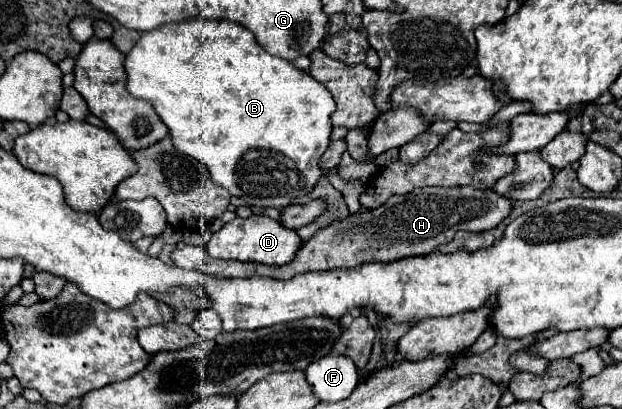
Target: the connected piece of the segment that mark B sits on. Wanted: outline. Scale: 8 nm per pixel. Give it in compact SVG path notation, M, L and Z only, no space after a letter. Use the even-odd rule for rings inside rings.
M197 19L191 23L165 23L161 27L157 27L155 31L147 31L141 35L141 39L135 43L135 47L129 51L127 59L125 59L125 71L127 71L127 89L133 97L139 99L147 99L153 103L157 115L161 117L161 121L169 127L171 131L171 139L175 149L179 149L185 155L191 155L195 159L199 159L201 163L207 165L213 181L221 187L225 187L231 195L241 197L249 207L287 207L293 203L293 199L297 197L305 197L313 191L315 183L319 181L319 177L323 175L321 167L319 167L319 157L325 153L329 141L331 141L331 113L335 111L335 101L331 97L331 93L319 83L315 81L309 73L299 71L293 63L279 59L275 55L269 55L253 37L253 33L249 29L245 29L243 25L235 23L235 21L213 21L213 19Z

